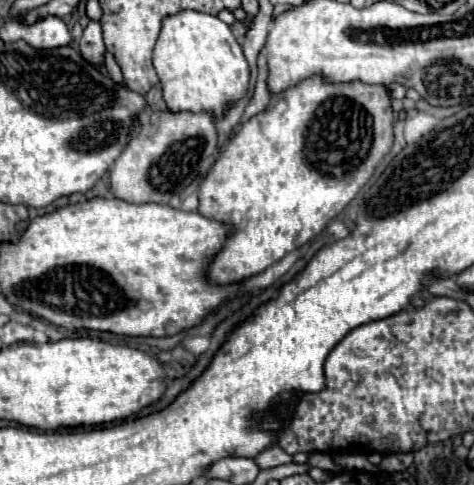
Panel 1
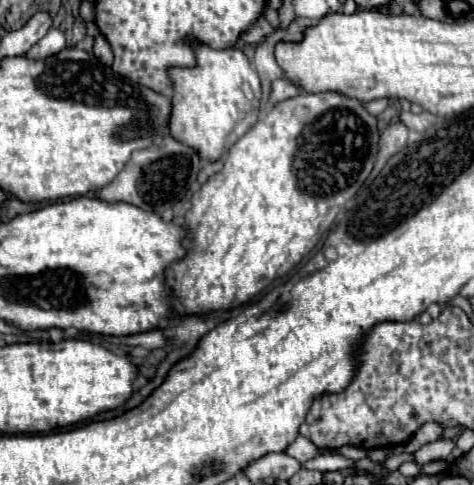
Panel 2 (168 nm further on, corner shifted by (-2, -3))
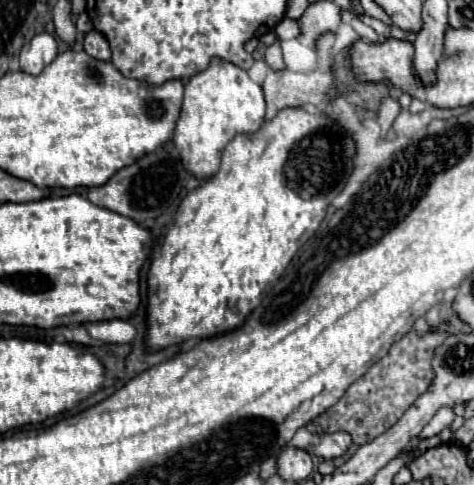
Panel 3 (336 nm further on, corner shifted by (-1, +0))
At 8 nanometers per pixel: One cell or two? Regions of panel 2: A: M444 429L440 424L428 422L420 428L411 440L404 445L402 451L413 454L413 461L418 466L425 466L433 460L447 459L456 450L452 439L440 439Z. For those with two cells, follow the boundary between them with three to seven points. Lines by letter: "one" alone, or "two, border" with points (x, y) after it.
A: two, border (440, 439), (424, 443), (413, 454)

